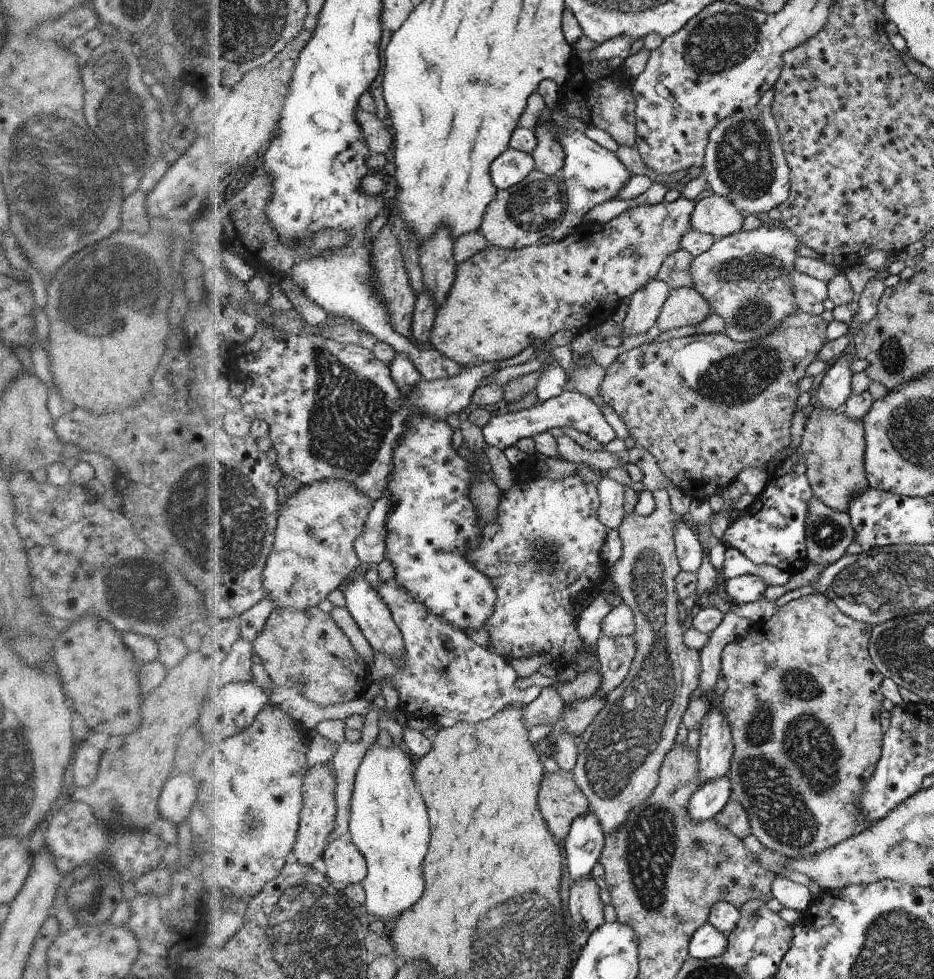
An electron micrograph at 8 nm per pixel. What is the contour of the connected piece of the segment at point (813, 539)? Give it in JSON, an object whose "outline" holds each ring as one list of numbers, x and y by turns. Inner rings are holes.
{"outline":[[818,497,809,500,805,527,809,563,831,565,844,557,856,540,848,513,832,510]]}

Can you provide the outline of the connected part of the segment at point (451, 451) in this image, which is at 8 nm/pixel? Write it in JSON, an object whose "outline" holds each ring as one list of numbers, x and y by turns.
{"outline":[[416,413,409,422,409,429,399,442,395,452,395,473,393,474,393,481,390,481,385,491,388,496,391,496,393,504,393,509,387,524,389,530,389,537,387,538,387,543,389,544,387,559,393,563,397,581,401,584,403,589,406,589,410,593,412,598,429,606,432,613,439,616,447,623,458,627,461,631,468,630,468,628,480,630,480,628,484,628,486,622,493,616,496,610,497,591,490,578,481,570,478,570,477,567,467,559,465,554,468,550,474,551,481,542,480,526,478,526,478,512,475,509,474,502,472,502,470,498,471,483,477,478,477,468,474,464,468,462,468,460,464,460,464,458,458,455,458,451,454,448,454,436,456,436,456,429,452,428,450,422,442,419,433,420,433,418,427,417,422,413]]}

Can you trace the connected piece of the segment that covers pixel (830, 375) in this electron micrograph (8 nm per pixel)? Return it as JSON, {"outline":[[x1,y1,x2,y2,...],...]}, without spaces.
{"outline":[[845,354,829,364,817,391,814,391,813,403,827,409,843,409,852,391,853,372,850,364,856,360,852,354]]}

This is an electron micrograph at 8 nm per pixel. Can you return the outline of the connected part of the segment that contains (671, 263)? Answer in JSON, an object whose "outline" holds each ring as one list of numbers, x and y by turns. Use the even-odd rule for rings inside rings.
{"outline":[[686,249,677,250,663,263,658,278,672,289,694,286,694,278,691,274,691,265,694,259,695,257]]}

